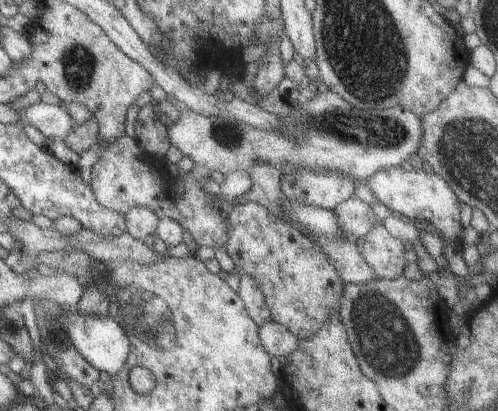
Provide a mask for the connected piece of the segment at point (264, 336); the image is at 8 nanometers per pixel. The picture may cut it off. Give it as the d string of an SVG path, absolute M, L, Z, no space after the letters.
M268 321L262 326L258 325L258 336L260 336L264 350L271 357L281 358L282 361L288 358L300 344L300 338L296 338L282 324L274 321Z

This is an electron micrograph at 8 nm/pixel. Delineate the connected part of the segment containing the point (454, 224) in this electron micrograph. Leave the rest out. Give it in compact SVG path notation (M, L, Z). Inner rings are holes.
M402 166L382 168L366 179L370 192L378 202L390 208L393 212L406 216L411 220L425 220L435 226L436 232L442 234L442 238L448 242L456 242L462 232L460 223L461 202L448 186L448 182L436 172L413 169L406 171Z

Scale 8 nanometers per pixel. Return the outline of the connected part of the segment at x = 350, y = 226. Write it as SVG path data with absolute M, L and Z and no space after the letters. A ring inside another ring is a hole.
M355 195L335 206L332 212L334 212L336 222L340 224L342 232L351 241L356 241L357 238L370 232L376 222L380 221L371 206Z

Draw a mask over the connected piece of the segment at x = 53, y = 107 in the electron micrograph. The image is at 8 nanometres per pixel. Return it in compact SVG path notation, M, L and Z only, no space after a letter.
M39 101L18 111L18 124L34 126L48 138L63 138L70 134L73 120L67 111L58 104L46 104Z

